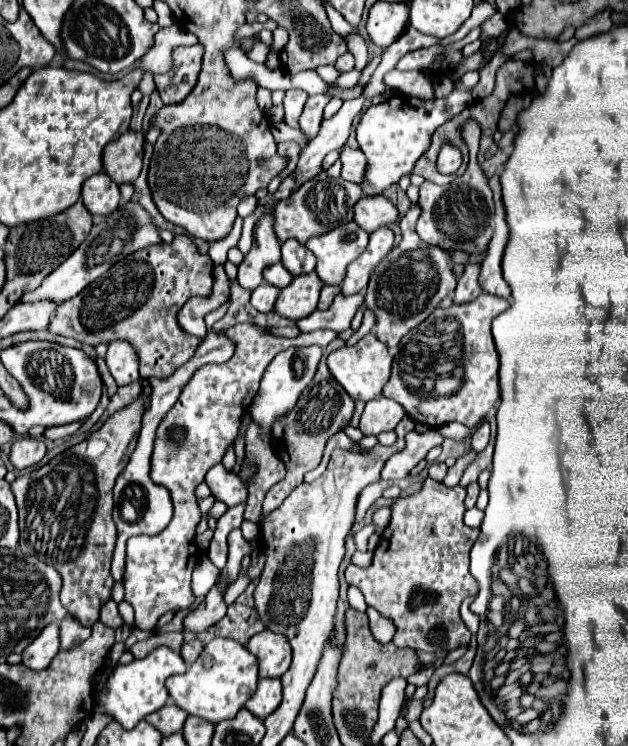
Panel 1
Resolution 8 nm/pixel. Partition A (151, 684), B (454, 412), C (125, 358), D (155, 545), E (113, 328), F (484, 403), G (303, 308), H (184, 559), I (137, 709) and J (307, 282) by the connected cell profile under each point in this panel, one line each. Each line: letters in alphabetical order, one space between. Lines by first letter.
A I
B F
C
D H
E
G J

